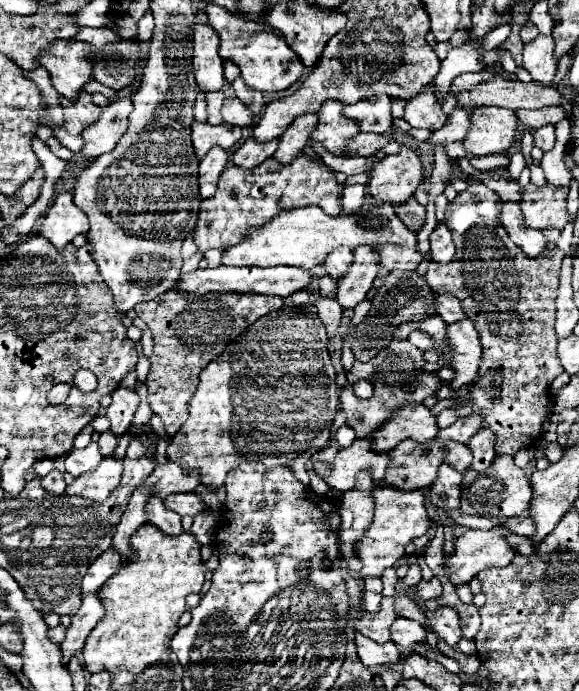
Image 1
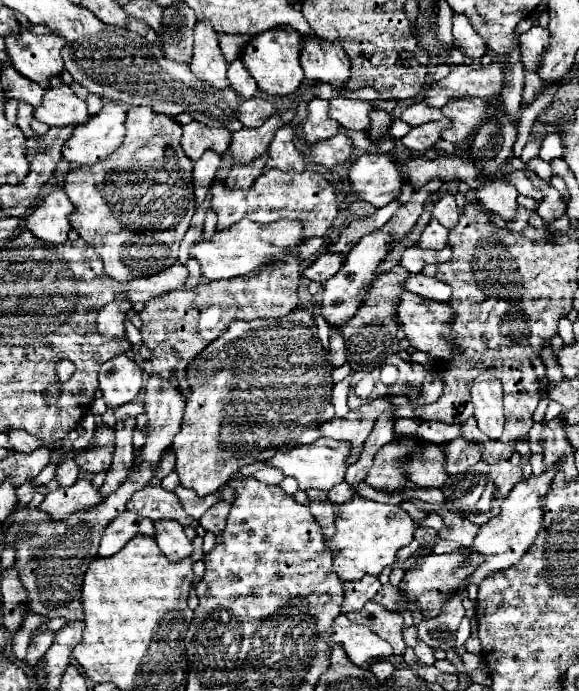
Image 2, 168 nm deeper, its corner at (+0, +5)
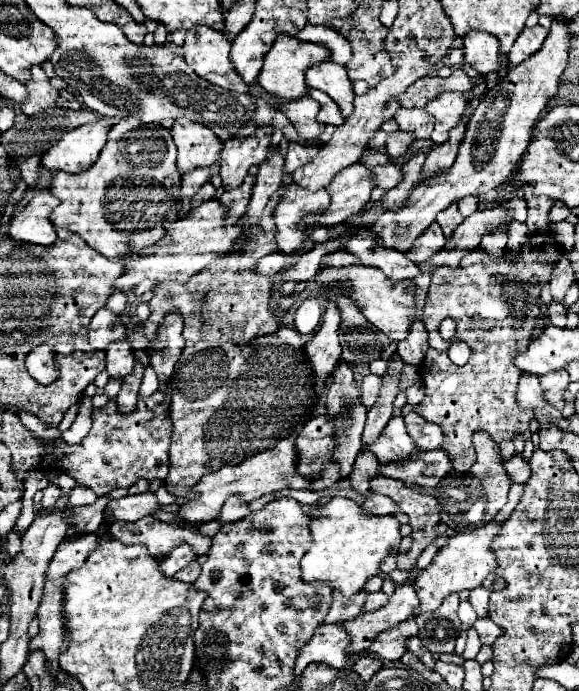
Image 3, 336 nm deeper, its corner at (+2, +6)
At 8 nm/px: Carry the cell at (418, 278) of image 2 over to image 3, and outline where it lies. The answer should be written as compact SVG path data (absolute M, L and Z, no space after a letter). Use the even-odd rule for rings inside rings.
M367 232L361 237L351 237L341 248L346 249L360 260L361 265L378 267L382 269L390 279L402 281L402 279L414 279L420 269L412 261L404 257L404 253L394 251L390 247L384 247L376 241L375 236Z

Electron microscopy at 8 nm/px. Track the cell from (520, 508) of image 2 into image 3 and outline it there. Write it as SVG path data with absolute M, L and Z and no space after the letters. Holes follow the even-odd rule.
M490 521L482 529L456 533L454 537L450 537L448 545L444 545L434 555L432 563L414 575L414 587L416 587L416 595L422 603L422 613L438 609L442 599L448 597L450 593L460 593L462 589L474 589L474 587L482 585L482 581L488 577L488 573L496 571L496 557L488 549L488 545L494 541L498 531L500 531L500 525ZM416 581L418 581L418 585L416 585Z

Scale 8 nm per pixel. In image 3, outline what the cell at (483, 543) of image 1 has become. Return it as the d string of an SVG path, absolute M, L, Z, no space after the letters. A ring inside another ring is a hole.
M404 583L394 591L390 601L372 613L360 613L352 621L344 621L342 629L350 633L350 655L368 651L374 637L394 625L412 617L412 611L418 607L418 597L412 583Z

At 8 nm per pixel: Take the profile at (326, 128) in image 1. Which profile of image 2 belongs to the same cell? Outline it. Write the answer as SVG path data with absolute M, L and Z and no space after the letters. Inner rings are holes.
M314 98L308 104L308 118L306 118L306 136L308 144L318 144L328 140L340 132L340 124L328 116L328 100Z

